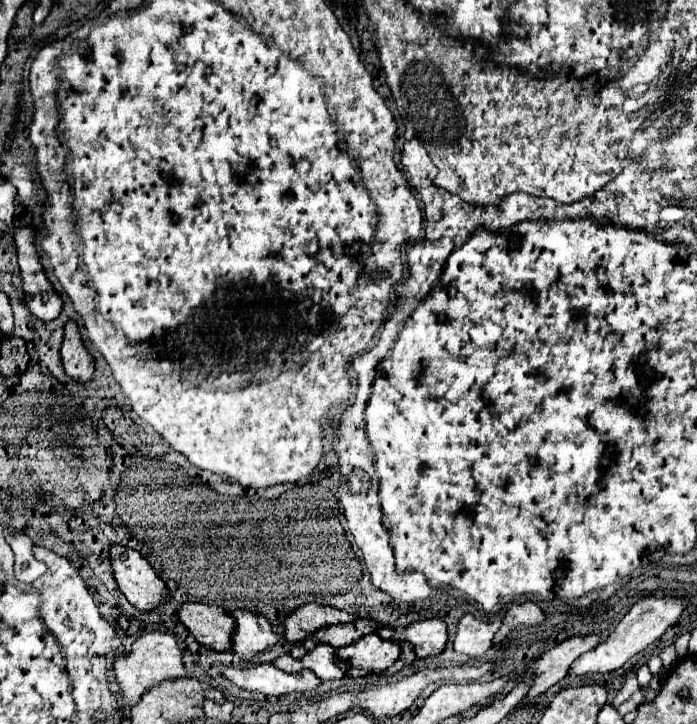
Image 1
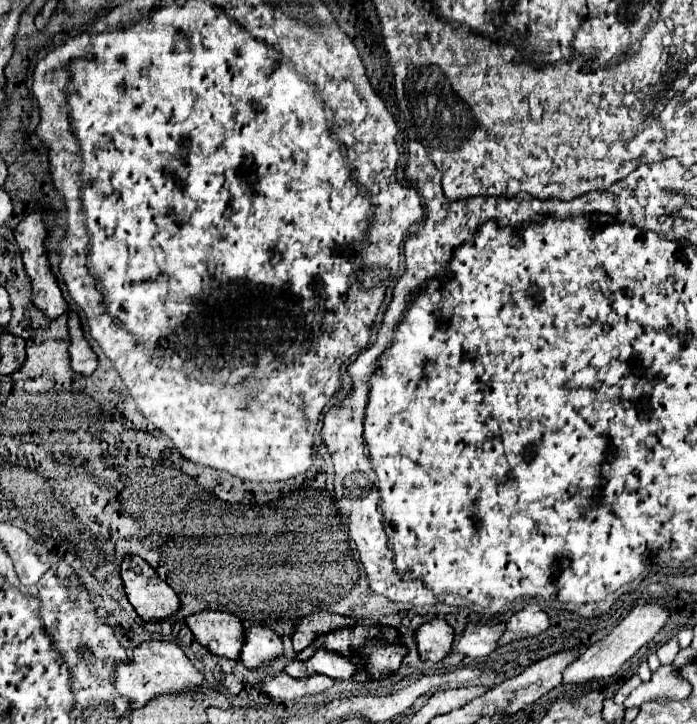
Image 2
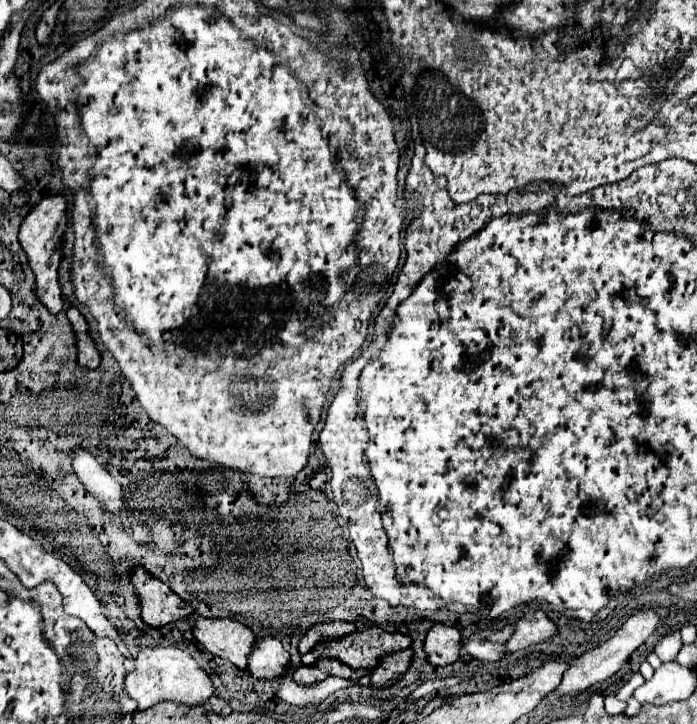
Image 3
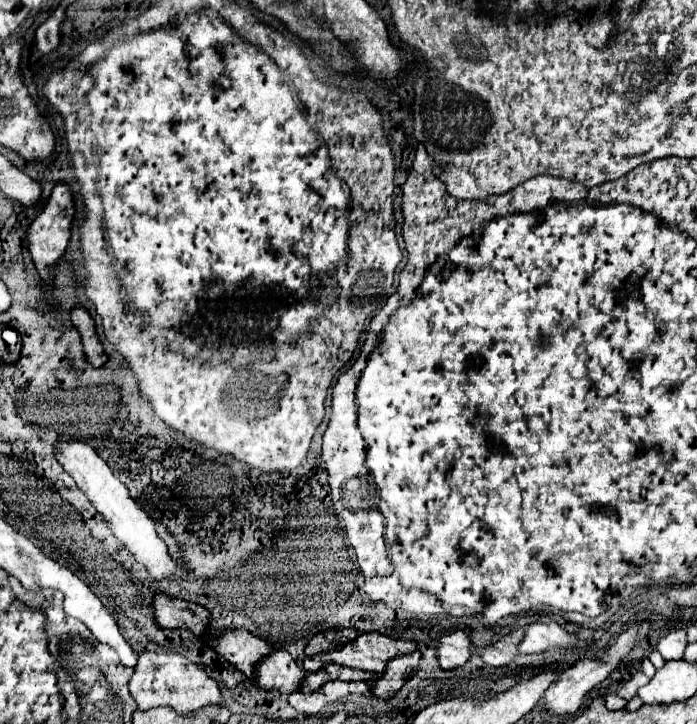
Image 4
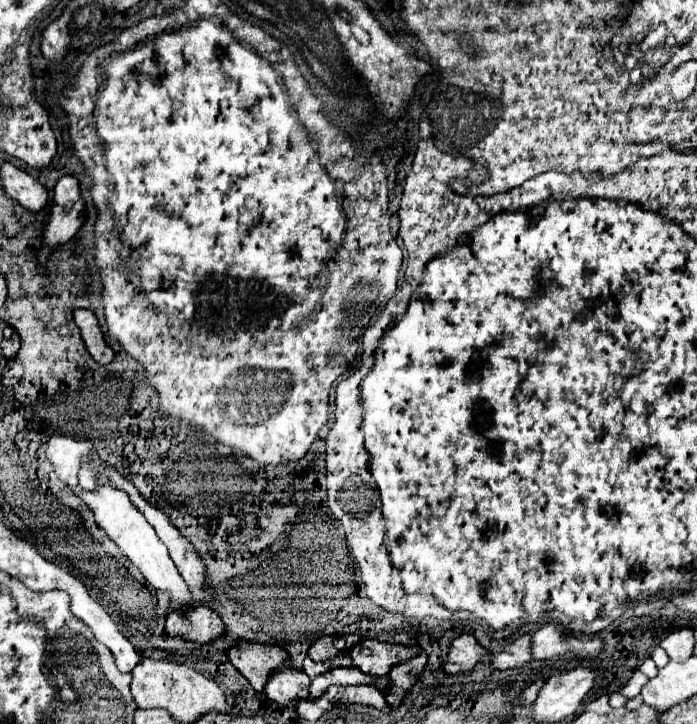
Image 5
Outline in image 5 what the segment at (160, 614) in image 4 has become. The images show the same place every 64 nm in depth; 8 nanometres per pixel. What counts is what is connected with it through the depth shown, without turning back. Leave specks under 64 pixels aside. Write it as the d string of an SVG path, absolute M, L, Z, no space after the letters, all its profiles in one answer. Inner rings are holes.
M192 606L188 612L170 610L166 614L166 634L170 636L184 636L192 642L212 642L224 632L224 622L212 612L208 606Z

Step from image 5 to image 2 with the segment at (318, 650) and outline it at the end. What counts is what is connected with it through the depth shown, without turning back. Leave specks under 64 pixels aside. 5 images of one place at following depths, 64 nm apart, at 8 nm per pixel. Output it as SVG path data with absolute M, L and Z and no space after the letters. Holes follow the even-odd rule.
M326 610L312 612L312 614L308 614L308 616L304 616L296 622L296 628L292 632L294 650L296 652L304 650L320 634L326 634L326 632L332 632L332 630L338 630L338 628L352 628L354 624L356 624L356 620L350 618L350 616L332 614L332 612L326 612Z

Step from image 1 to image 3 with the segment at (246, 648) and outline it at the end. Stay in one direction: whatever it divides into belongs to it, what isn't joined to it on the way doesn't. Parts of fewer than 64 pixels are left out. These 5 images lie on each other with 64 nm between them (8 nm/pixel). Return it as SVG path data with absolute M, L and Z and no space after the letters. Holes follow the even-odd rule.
M274 636L256 638L256 644L248 656L248 672L256 678L282 676L284 668L290 664L290 654L284 650L282 642Z

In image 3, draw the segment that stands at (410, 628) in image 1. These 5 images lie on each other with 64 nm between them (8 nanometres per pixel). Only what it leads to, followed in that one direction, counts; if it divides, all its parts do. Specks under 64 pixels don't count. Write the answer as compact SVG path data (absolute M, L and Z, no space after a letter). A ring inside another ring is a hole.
M442 622L434 624L424 640L424 652L430 664L444 666L456 662L460 658L460 632L458 628L450 628Z

